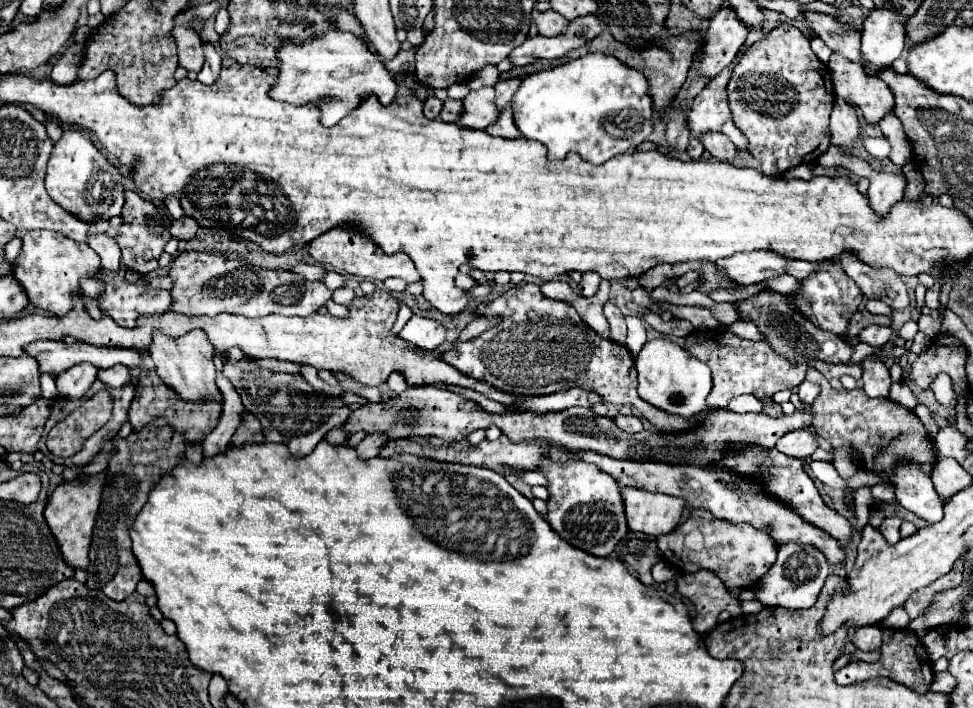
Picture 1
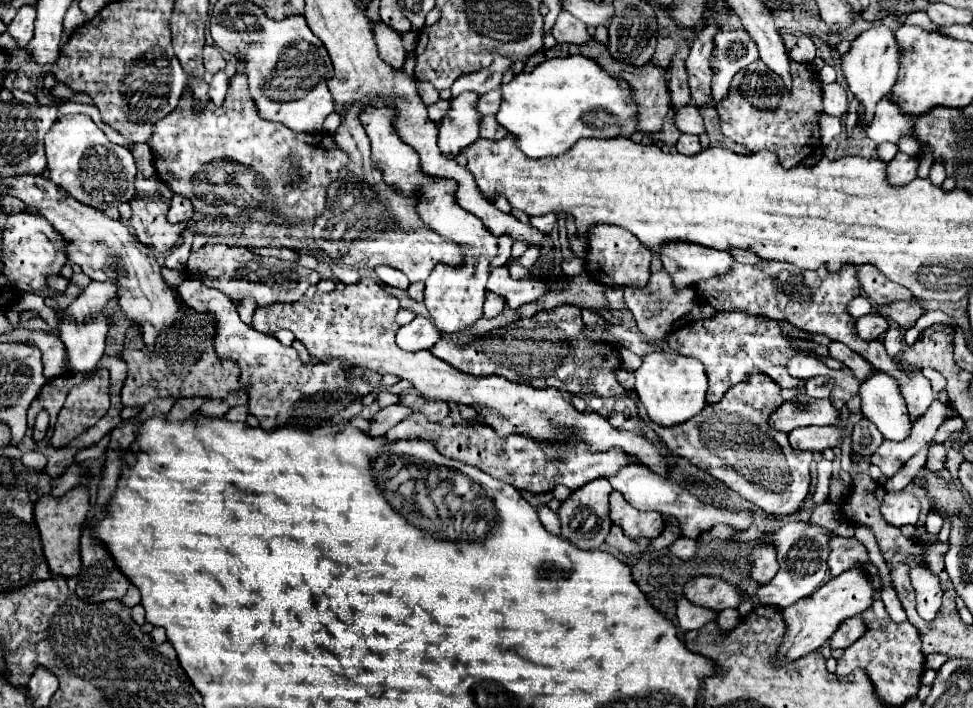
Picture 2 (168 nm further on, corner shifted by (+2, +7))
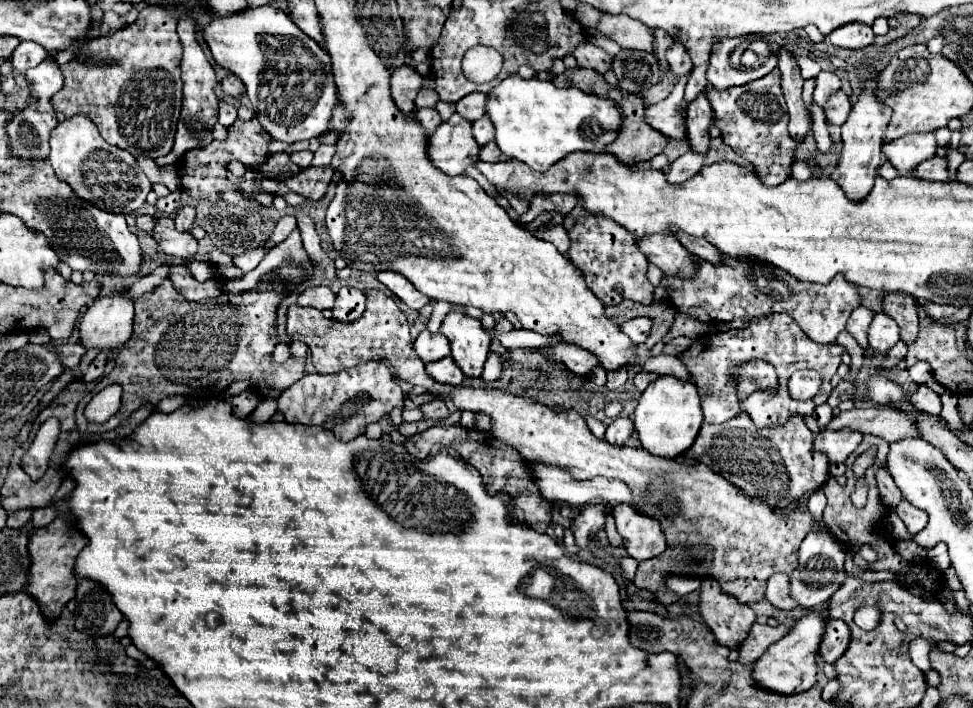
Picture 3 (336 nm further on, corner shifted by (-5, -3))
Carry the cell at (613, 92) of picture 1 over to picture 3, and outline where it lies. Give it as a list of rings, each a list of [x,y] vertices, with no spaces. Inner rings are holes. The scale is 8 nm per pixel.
[[[519,74],[507,76],[487,92],[485,116],[495,126],[495,142],[499,150],[509,158],[525,162],[537,172],[547,172],[549,166],[557,164],[571,152],[601,152],[617,138],[617,130],[623,120],[619,106],[611,100],[585,94],[577,88],[557,88],[549,80],[523,80]]]

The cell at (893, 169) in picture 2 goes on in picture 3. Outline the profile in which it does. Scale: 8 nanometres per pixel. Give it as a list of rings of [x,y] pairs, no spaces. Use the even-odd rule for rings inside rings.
[[[931,158],[931,160],[925,160],[921,162],[911,174],[921,178],[921,180],[939,180],[939,182],[947,182],[949,180],[949,164],[947,164],[947,158]]]

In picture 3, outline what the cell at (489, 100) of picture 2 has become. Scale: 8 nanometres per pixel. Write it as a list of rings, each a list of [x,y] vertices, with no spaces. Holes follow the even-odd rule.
[[[485,116],[473,122],[473,138],[477,140],[479,146],[489,144],[493,140],[493,136],[495,136],[495,128],[493,128],[493,124]]]

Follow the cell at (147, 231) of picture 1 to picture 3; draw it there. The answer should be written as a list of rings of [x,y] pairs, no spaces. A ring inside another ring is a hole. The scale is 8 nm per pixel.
[[[157,218],[155,230],[151,234],[161,250],[177,258],[193,258],[197,254],[197,240],[191,232],[177,232],[173,218]]]

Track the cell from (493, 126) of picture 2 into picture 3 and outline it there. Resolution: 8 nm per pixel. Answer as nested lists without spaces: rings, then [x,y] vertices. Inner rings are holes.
[[[489,142],[487,146],[481,148],[479,160],[483,160],[483,162],[505,162],[505,160],[509,160],[509,158],[503,156],[503,152],[499,152],[499,148],[497,148],[495,142]]]

